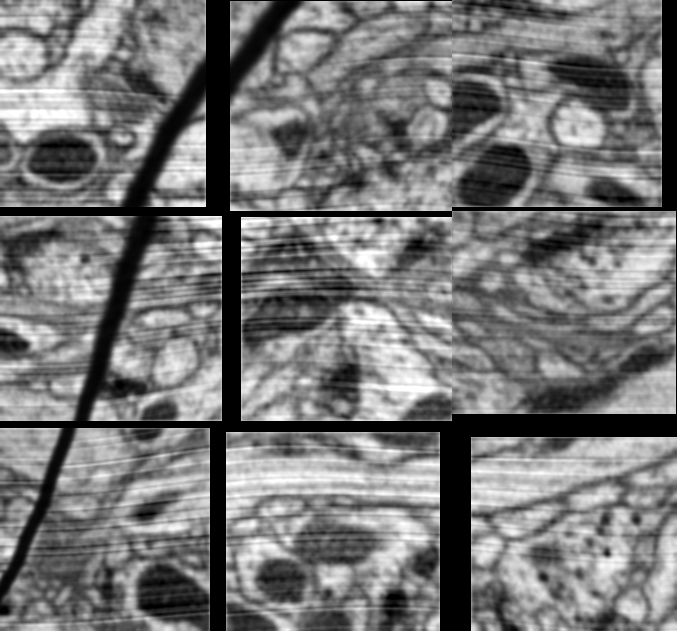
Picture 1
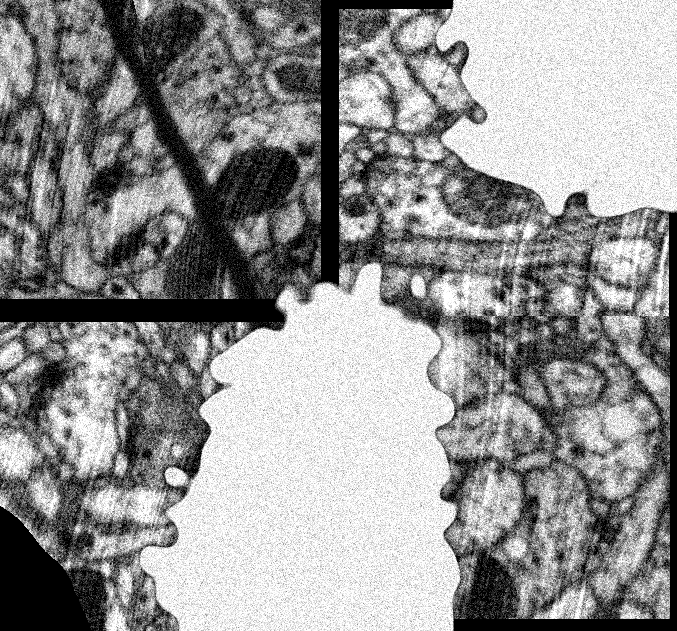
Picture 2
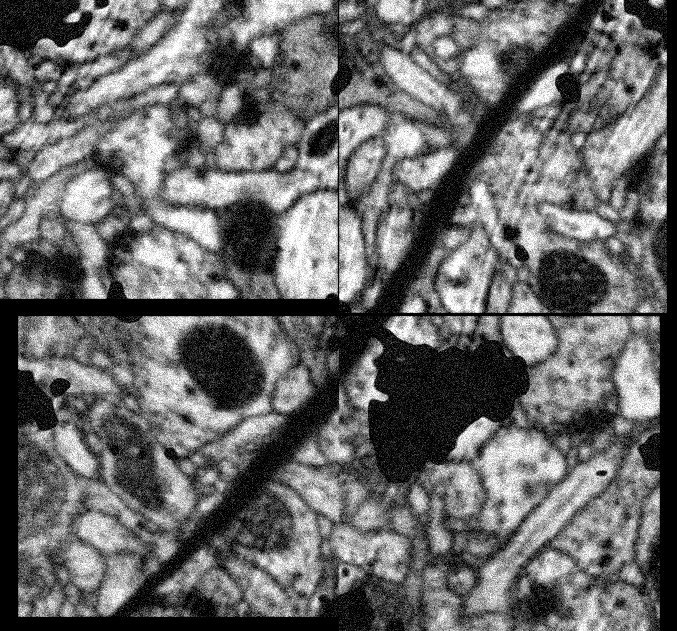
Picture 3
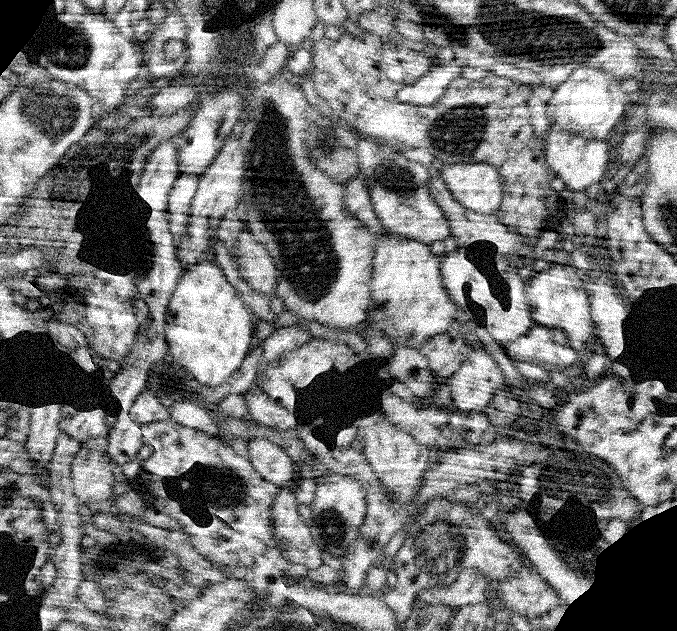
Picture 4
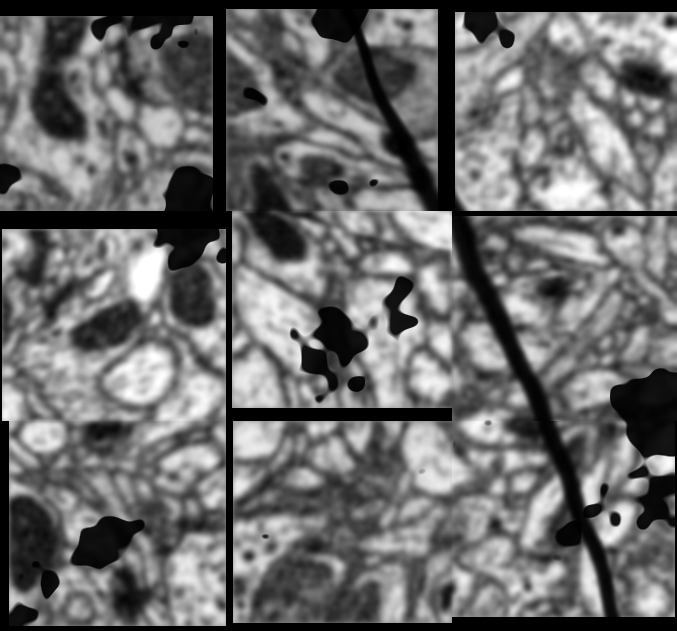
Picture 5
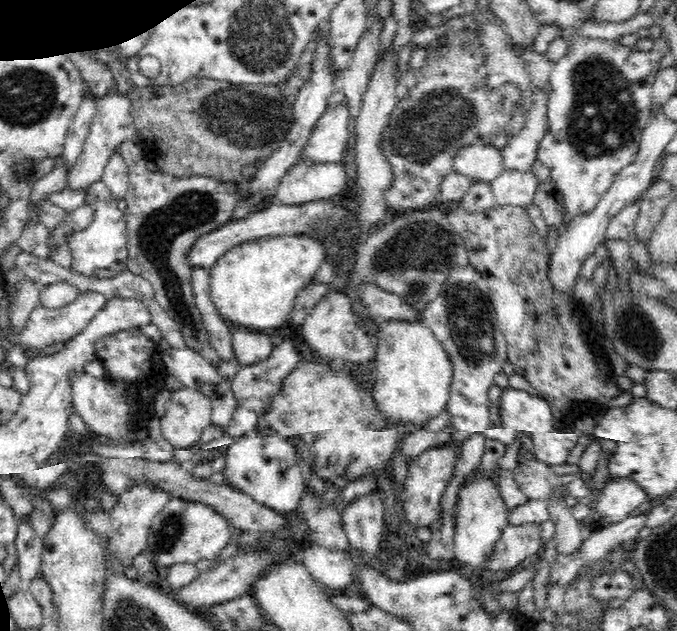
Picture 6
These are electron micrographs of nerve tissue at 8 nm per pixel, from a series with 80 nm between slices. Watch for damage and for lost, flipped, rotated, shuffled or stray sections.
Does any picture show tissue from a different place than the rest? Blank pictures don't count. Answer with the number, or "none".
1

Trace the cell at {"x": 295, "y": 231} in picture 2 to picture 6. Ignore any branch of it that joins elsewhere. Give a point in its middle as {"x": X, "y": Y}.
{"x": 188, "y": 413}

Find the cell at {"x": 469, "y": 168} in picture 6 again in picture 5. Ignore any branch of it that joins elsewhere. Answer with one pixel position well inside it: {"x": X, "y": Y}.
{"x": 161, "y": 128}

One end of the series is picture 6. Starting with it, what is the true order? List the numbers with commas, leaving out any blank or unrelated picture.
6, 5, 4, 3, 2

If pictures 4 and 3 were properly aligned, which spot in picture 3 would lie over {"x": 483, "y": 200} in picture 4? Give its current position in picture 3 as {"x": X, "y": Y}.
{"x": 530, "y": 346}

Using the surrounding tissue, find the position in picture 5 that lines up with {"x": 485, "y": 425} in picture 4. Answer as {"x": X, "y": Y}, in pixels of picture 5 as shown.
{"x": 340, "y": 489}

